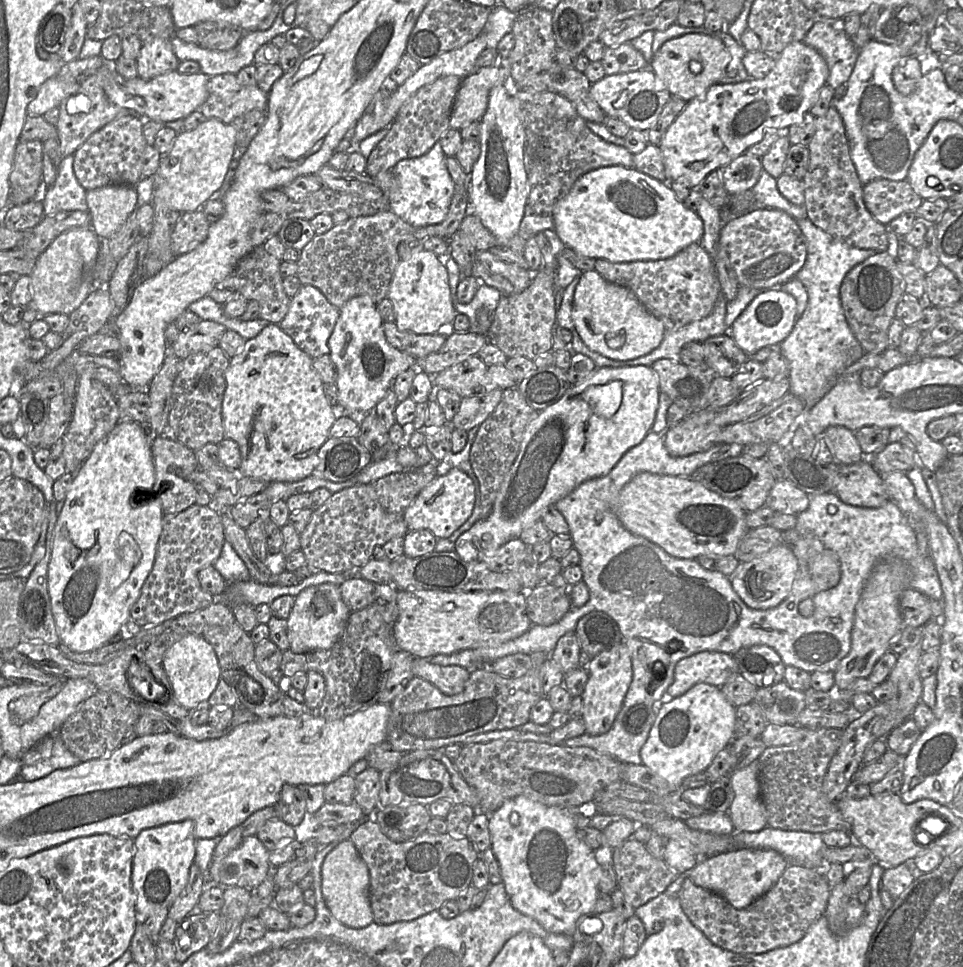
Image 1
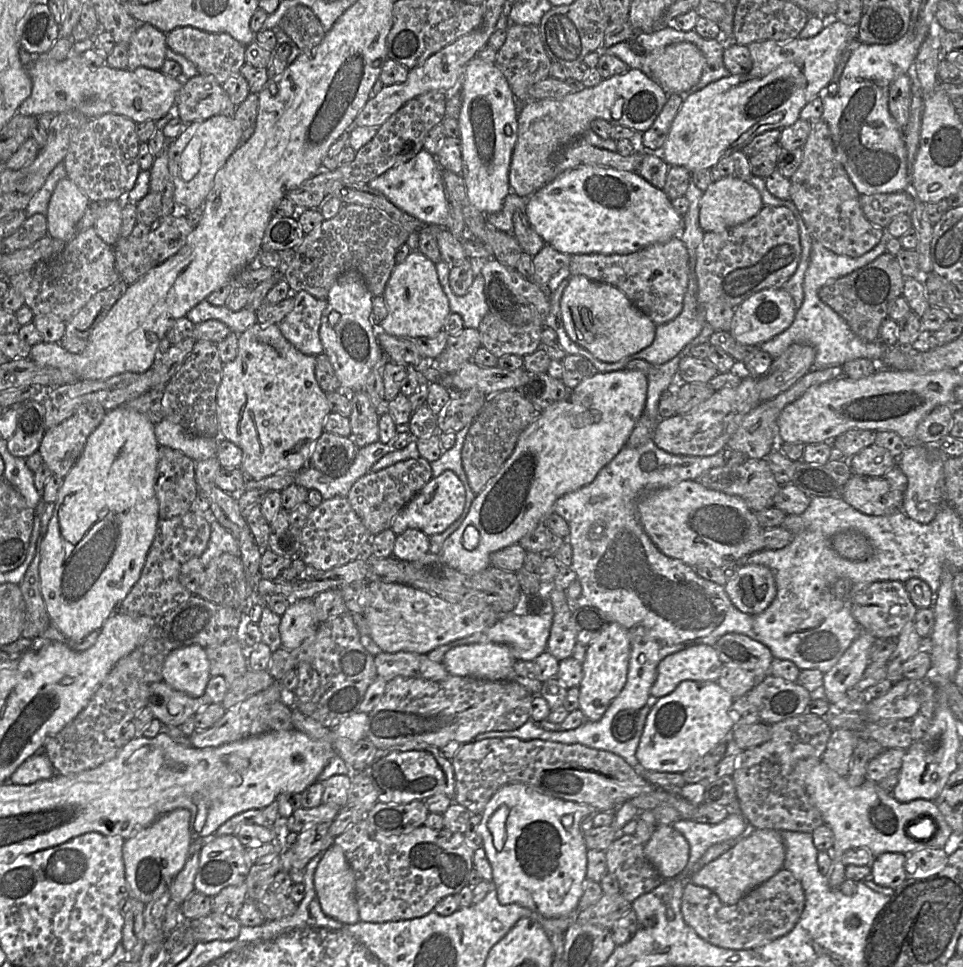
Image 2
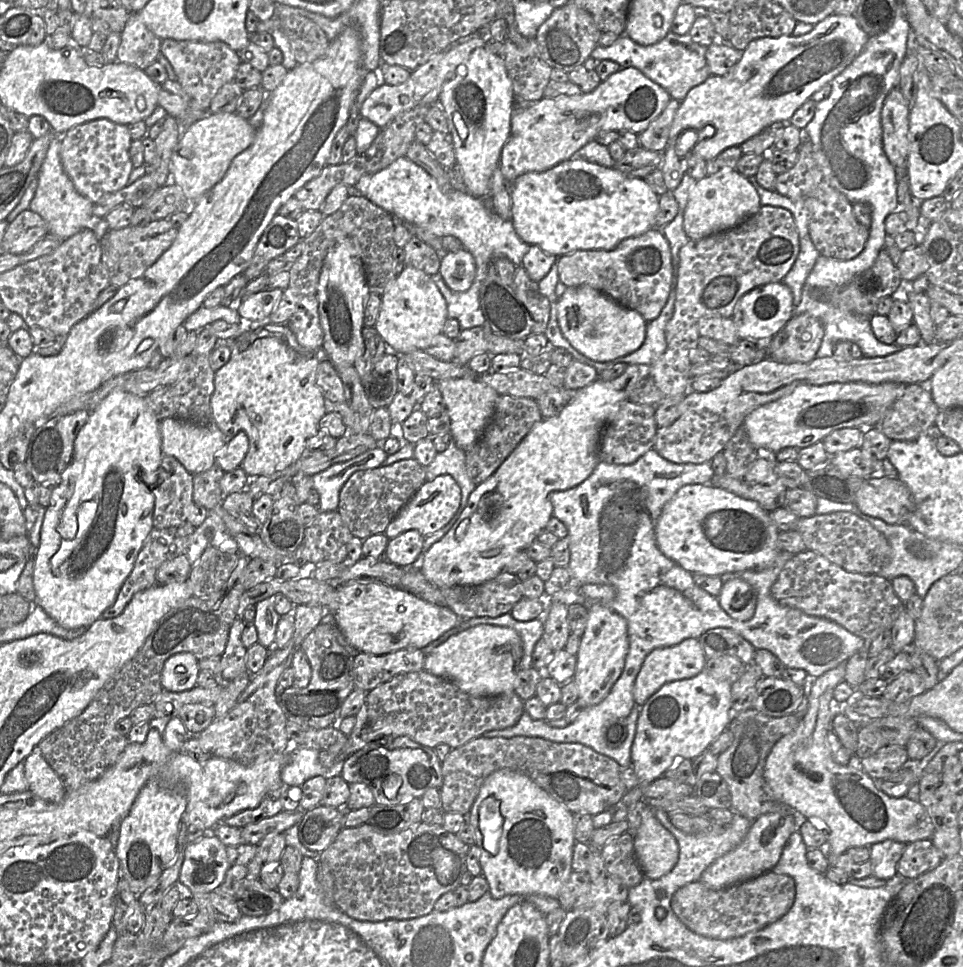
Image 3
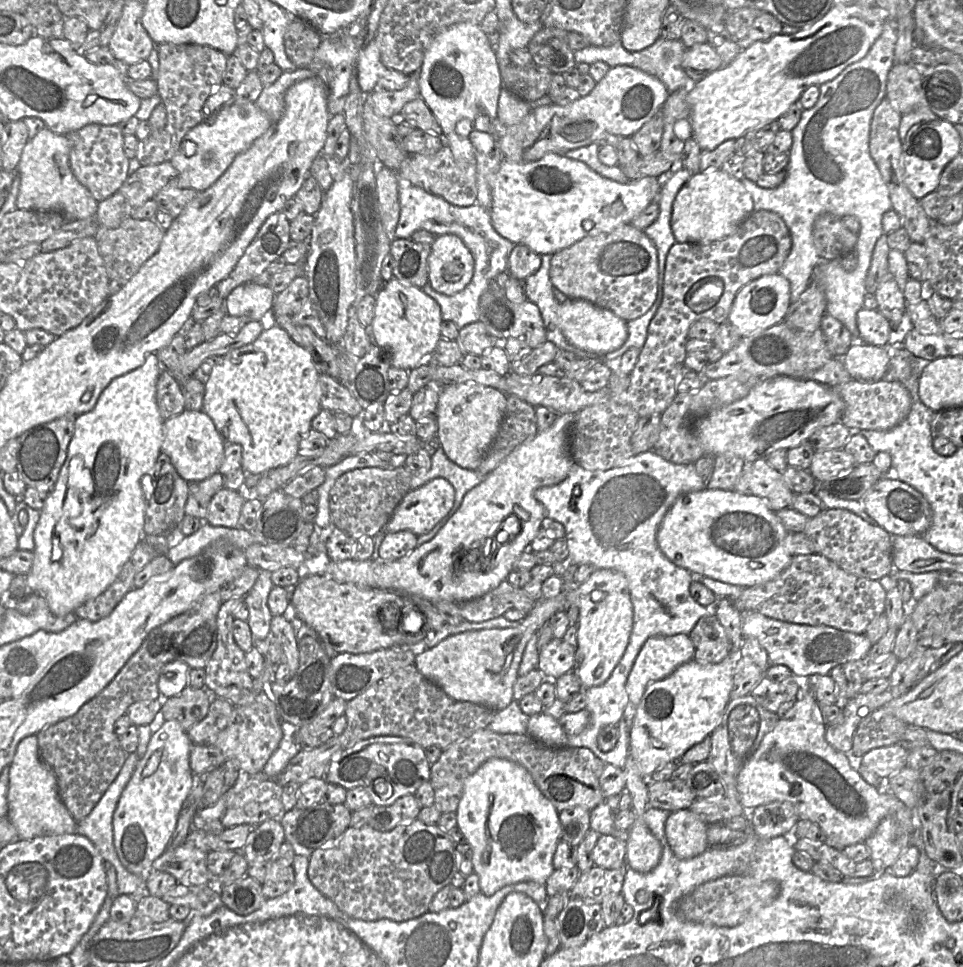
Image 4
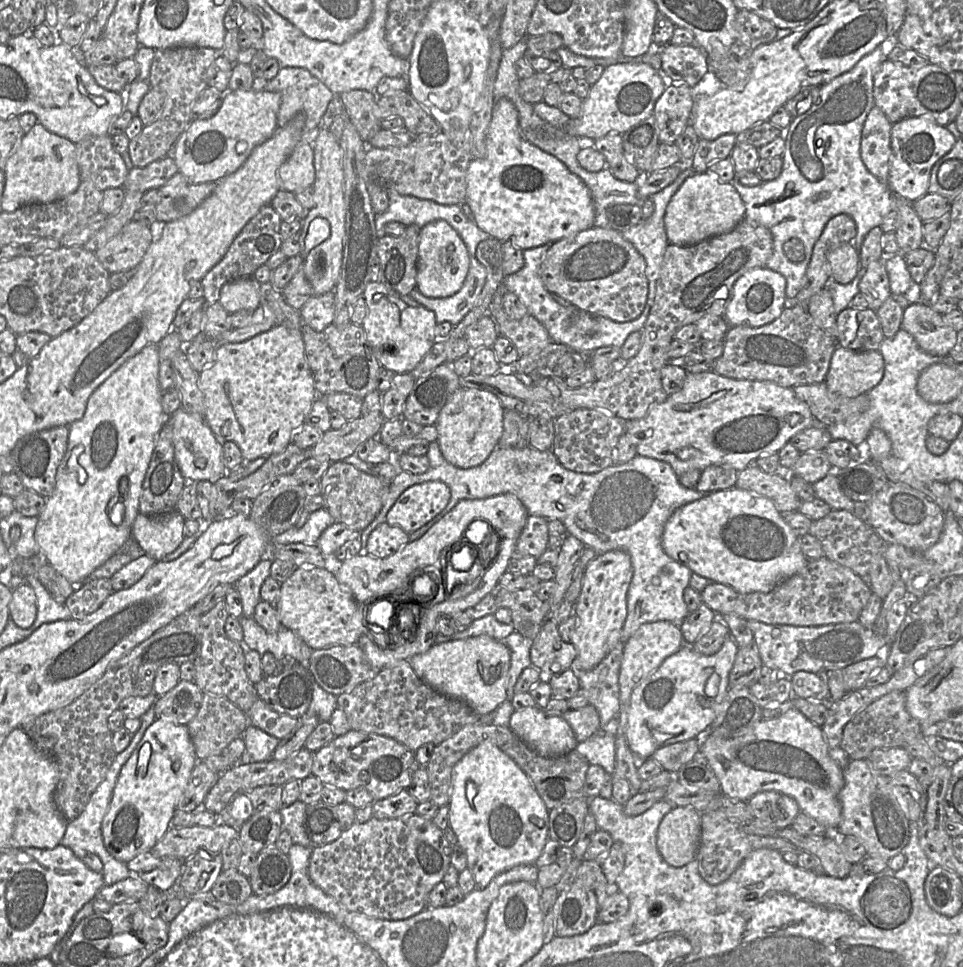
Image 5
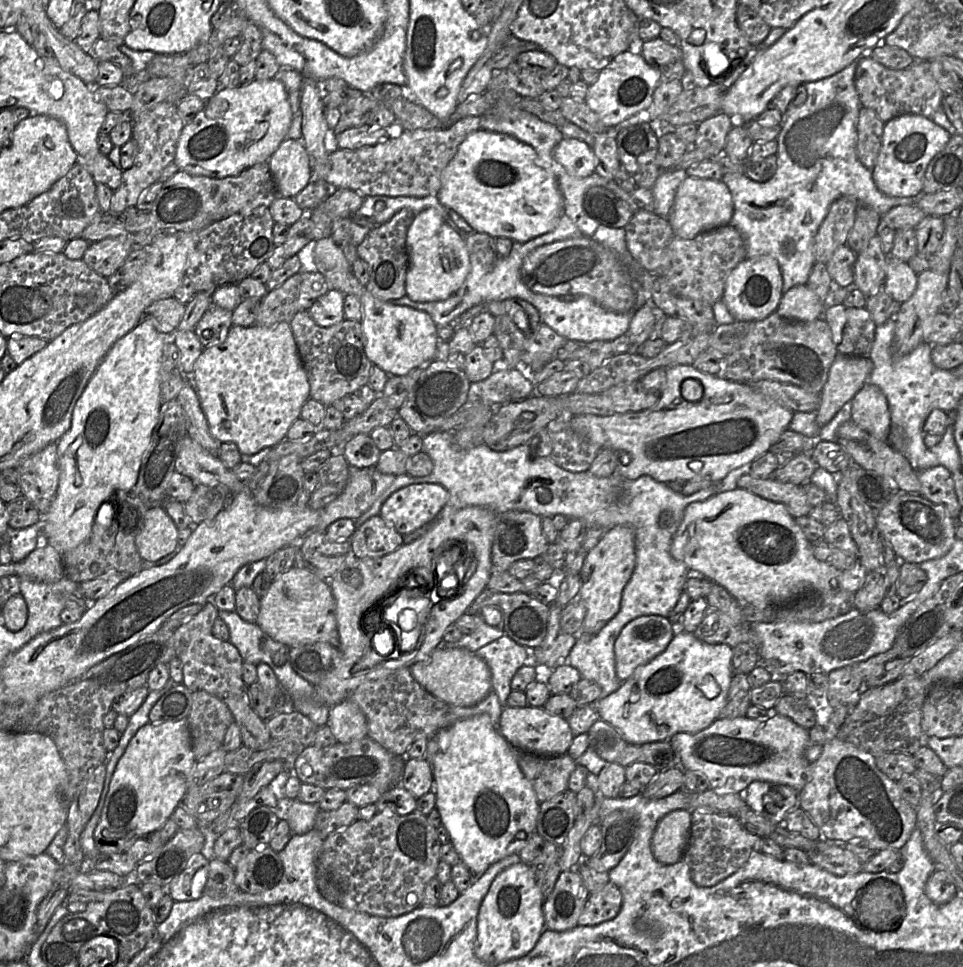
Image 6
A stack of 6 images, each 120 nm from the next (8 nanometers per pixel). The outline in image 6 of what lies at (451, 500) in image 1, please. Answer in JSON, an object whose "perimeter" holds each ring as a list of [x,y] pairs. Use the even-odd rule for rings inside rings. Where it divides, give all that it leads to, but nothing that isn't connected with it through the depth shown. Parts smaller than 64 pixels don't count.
{"perimeter":[[[413,484],[394,492],[379,516],[404,536],[433,520],[448,500],[449,492],[440,484]]]}

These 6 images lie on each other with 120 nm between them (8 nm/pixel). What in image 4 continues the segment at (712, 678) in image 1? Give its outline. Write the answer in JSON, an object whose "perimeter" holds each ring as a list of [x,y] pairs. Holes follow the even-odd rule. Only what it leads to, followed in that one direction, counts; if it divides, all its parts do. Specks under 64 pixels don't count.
{"perimeter":[[[686,634],[672,636],[653,636],[648,638],[638,653],[626,682],[627,704],[622,719],[632,727],[637,707],[646,688],[653,682],[671,675],[678,667],[693,660],[696,647]]]}

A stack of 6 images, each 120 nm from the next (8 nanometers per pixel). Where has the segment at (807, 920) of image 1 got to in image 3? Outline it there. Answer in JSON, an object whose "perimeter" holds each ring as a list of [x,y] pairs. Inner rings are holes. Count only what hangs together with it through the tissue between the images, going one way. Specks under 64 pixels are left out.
{"perimeter":[[[772,871],[724,889],[712,889],[702,882],[679,888],[671,898],[677,918],[692,932],[712,939],[728,940],[760,931],[785,916],[794,904],[795,881]]]}

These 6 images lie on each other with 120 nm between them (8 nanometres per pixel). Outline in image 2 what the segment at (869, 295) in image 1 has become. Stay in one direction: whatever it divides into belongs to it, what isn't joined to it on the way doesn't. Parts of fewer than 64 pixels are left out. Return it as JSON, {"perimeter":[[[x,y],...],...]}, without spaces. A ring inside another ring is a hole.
{"perimeter":[[[886,251],[850,274],[829,280],[819,289],[818,296],[846,321],[858,337],[873,342],[879,340],[880,326],[888,318],[889,302],[902,295],[904,278],[896,256]]]}

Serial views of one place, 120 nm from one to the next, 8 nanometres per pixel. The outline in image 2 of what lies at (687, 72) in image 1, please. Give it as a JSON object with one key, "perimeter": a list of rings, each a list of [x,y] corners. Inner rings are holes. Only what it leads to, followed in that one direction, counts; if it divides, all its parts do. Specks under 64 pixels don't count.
{"perimeter":[[[679,42],[658,48],[646,56],[647,64],[664,91],[688,96],[698,83],[705,67],[702,52],[692,43]]]}

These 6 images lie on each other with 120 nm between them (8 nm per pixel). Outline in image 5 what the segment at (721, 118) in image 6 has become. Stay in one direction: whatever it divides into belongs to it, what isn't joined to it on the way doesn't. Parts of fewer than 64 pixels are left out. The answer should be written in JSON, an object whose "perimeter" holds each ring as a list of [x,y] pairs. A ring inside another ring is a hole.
{"perimeter":[[[723,134],[714,140],[699,139],[691,160],[695,173],[706,173],[708,166],[730,156],[736,144],[736,134]]]}

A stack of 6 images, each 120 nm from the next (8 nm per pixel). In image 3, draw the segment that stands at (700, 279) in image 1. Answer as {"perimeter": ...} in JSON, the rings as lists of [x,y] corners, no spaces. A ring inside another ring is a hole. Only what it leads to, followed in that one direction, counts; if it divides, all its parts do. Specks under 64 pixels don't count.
{"perimeter":[[[660,228],[627,238],[612,250],[580,250],[560,256],[556,264],[559,282],[566,287],[588,285],[638,312],[647,322],[659,316],[671,290],[671,249]]]}

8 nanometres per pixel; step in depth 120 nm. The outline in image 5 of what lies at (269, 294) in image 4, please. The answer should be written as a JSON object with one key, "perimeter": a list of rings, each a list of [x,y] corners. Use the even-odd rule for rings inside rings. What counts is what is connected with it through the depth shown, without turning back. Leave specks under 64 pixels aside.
{"perimeter":[[[252,277],[229,282],[221,288],[219,303],[229,314],[241,310],[253,312],[260,306],[260,283]]]}

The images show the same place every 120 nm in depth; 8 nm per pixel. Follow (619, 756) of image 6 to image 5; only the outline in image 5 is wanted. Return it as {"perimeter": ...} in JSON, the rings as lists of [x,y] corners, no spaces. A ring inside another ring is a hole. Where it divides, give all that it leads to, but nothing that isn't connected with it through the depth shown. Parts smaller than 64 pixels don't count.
{"perimeter":[[[689,739],[658,748],[650,757],[663,770],[676,773],[684,764],[700,754],[701,739]]]}

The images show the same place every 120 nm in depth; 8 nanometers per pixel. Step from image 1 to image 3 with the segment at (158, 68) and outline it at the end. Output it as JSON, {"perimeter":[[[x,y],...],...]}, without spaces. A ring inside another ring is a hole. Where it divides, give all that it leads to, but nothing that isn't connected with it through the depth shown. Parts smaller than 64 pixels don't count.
{"perimeter":[[[130,12],[121,32],[117,60],[144,70],[157,60],[161,39],[139,19],[137,12]]]}

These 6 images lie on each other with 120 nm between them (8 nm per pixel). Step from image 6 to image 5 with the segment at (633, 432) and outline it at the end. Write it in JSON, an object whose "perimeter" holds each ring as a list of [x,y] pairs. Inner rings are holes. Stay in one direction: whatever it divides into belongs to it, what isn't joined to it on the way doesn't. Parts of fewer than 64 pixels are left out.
{"perimeter":[[[714,371],[687,373],[683,388],[669,395],[662,403],[653,405],[647,414],[640,419],[627,420],[626,432],[634,435],[637,438],[637,455],[654,458],[668,463],[677,476],[684,474],[690,470],[704,470],[710,465],[730,466],[737,472],[745,469],[748,465],[754,462],[761,456],[778,453],[789,440],[799,431],[812,426],[814,417],[809,409],[809,406],[800,400],[794,393],[792,388],[780,386],[771,381],[751,381],[732,379],[721,376]]]}

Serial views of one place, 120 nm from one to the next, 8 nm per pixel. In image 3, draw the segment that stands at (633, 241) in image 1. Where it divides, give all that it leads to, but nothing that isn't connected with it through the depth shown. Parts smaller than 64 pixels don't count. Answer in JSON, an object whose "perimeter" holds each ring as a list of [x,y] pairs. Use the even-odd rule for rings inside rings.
{"perimeter":[[[569,159],[544,172],[519,176],[512,182],[511,199],[511,222],[517,235],[557,257],[580,250],[612,250],[623,240],[654,228],[659,209],[659,196],[643,179],[583,159]]]}

